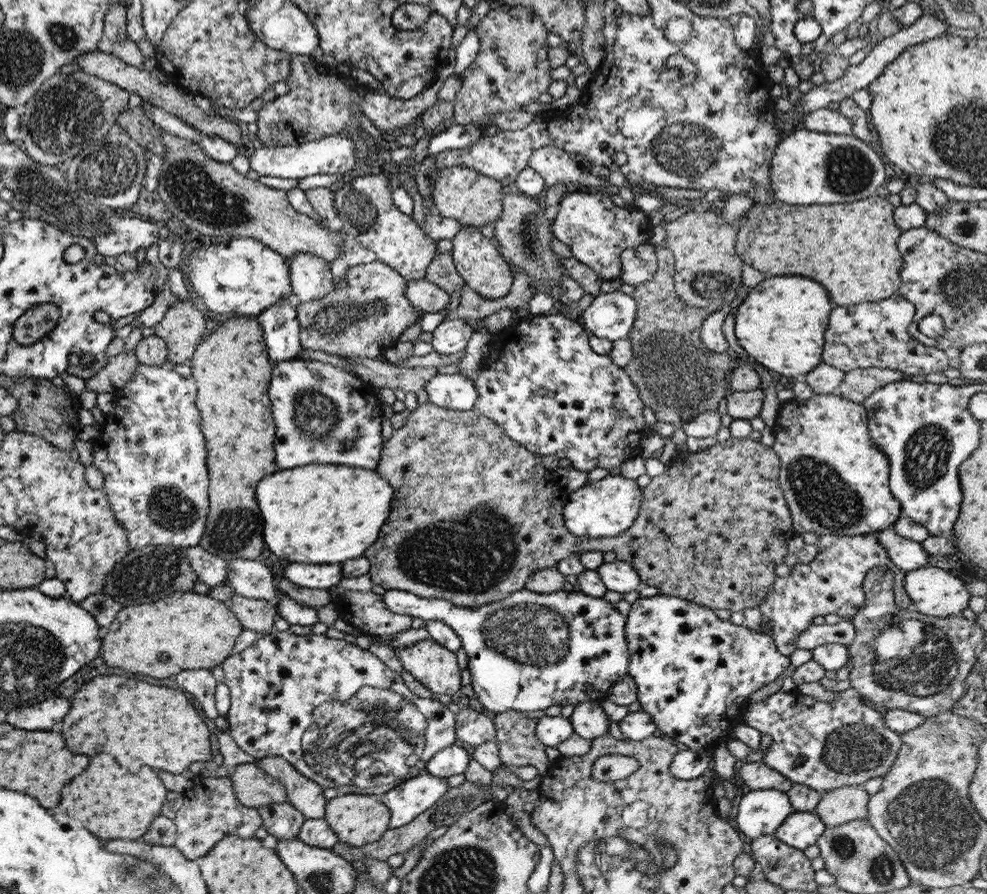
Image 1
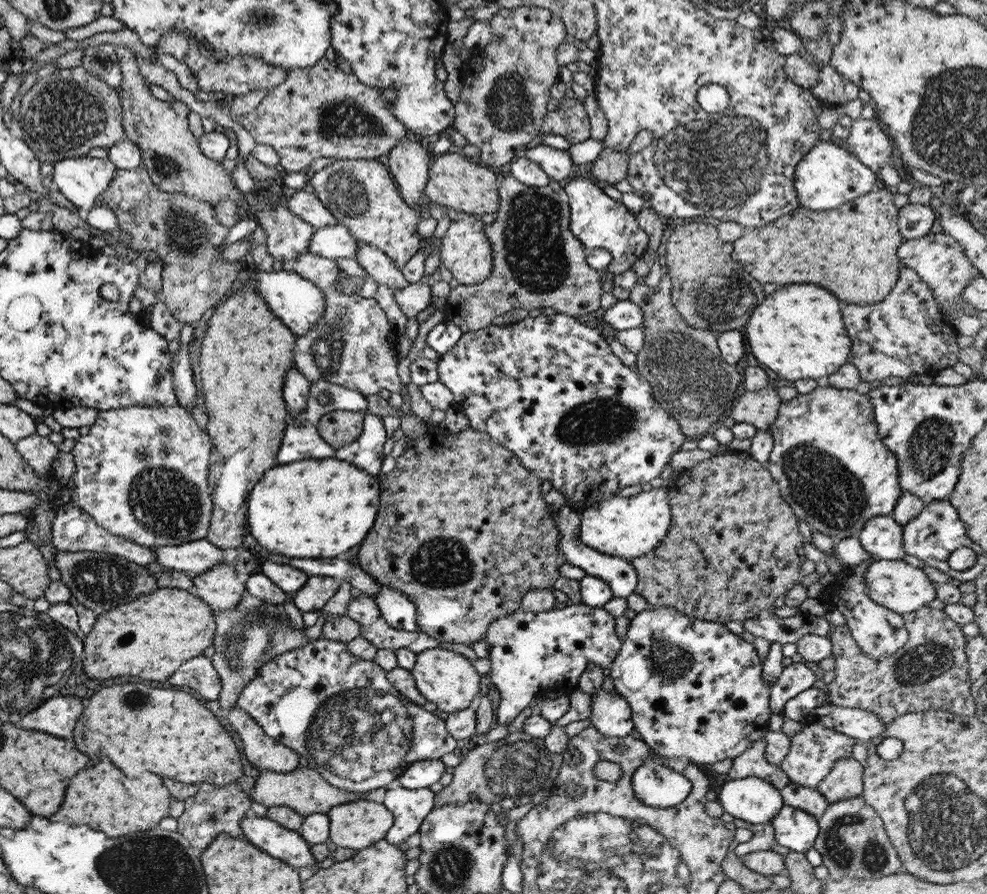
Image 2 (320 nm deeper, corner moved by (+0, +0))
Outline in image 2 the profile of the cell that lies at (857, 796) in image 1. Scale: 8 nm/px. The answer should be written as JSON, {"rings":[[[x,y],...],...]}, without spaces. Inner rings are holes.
{"rings":[[[850,756],[836,760],[815,789],[824,796],[828,804],[855,797],[862,792],[862,766]]]}

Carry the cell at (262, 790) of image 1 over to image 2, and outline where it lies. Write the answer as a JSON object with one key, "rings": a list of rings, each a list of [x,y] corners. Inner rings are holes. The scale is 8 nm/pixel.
{"rings":[[[295,767],[289,772],[275,772],[268,770],[259,770],[257,781],[247,795],[251,802],[258,802],[265,807],[286,806],[294,810],[302,817],[313,814],[326,814],[333,806],[345,804],[365,798],[365,793],[352,793],[348,790],[334,787],[329,784],[317,771],[309,767]]]}

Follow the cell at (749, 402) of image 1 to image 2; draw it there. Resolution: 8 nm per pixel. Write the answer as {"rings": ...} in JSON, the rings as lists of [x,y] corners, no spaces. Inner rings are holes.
{"rings":[[[769,387],[759,391],[745,391],[729,409],[729,417],[734,424],[751,424],[756,431],[768,431],[771,422],[775,421],[780,402],[776,391]]]}

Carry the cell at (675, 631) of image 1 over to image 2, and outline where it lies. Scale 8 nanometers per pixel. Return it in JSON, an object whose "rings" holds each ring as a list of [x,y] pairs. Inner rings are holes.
{"rings":[[[649,606],[629,620],[625,638],[610,663],[614,689],[630,709],[633,733],[644,742],[648,756],[651,756],[635,769],[630,780],[634,795],[641,804],[669,808],[688,795],[689,780],[671,770],[663,761],[679,758],[692,764],[711,765],[724,758],[734,759],[768,730],[770,686],[761,676],[762,661],[753,645],[743,641],[741,635],[729,632],[724,623],[685,616],[667,606]]]}

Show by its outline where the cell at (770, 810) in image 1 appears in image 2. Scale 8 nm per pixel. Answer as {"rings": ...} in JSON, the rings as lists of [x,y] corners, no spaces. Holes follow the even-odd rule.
{"rings":[[[757,777],[725,782],[715,799],[737,823],[764,824],[784,805],[780,791]]]}

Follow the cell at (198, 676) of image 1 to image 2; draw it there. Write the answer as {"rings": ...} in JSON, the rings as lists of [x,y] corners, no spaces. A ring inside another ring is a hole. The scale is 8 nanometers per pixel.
{"rings":[[[203,655],[195,656],[183,662],[169,678],[173,686],[187,686],[205,700],[217,700],[220,693],[220,680],[213,669],[210,659]]]}

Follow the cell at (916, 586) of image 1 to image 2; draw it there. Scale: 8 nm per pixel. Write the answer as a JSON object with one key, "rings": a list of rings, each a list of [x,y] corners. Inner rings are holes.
{"rings":[[[902,559],[873,561],[866,566],[863,574],[862,579],[869,600],[888,608],[895,614],[904,615],[913,612],[925,607],[935,598],[934,583],[927,579],[921,569],[905,563]]]}

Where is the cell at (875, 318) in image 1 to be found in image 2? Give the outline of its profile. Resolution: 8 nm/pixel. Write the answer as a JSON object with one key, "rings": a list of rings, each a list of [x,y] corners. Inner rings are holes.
{"rings":[[[900,266],[897,280],[893,288],[883,300],[867,306],[849,304],[843,308],[843,324],[849,338],[851,348],[846,362],[859,371],[859,380],[869,383],[883,380],[889,376],[908,378],[912,376],[935,376],[942,368],[952,367],[958,361],[958,347],[955,342],[956,331],[936,306],[931,289],[917,276],[912,268]]]}

